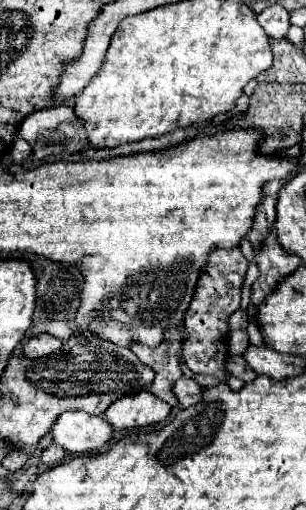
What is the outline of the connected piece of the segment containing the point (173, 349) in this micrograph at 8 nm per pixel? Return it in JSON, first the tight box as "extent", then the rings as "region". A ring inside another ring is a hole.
{"extent":[130,329,184,407],"region":[[[178,329],[174,331],[166,331],[166,343],[162,343],[160,347],[146,347],[142,343],[134,343],[130,347],[138,359],[142,363],[146,363],[148,367],[152,367],[156,371],[156,379],[154,383],[148,387],[158,399],[170,403],[172,407],[178,405],[178,399],[172,391],[174,383],[184,375],[180,369],[180,353],[182,353],[182,337],[178,333]]]}

